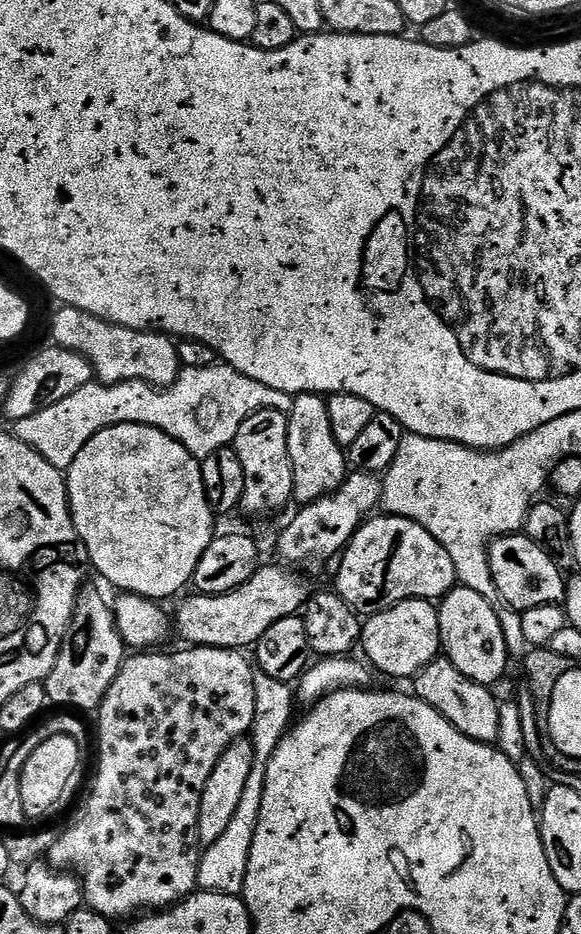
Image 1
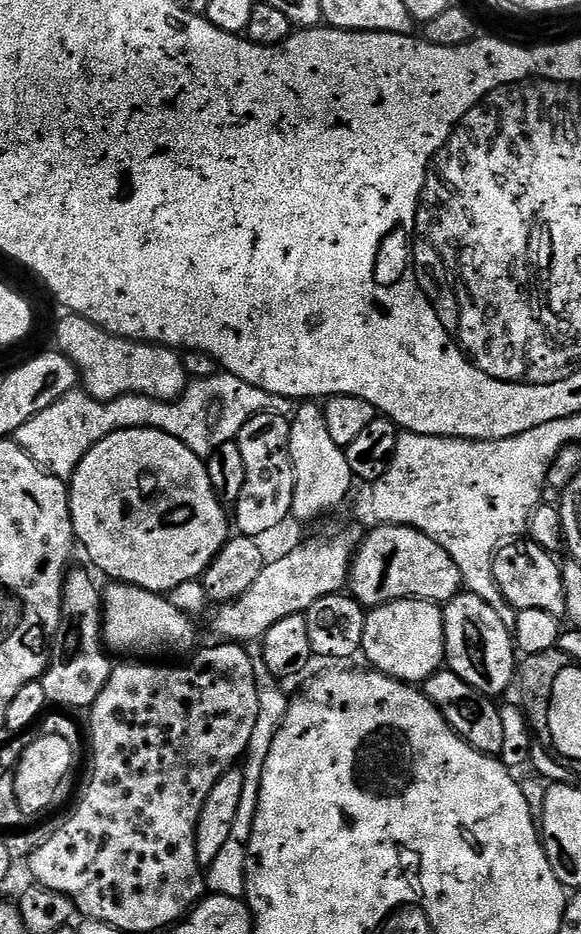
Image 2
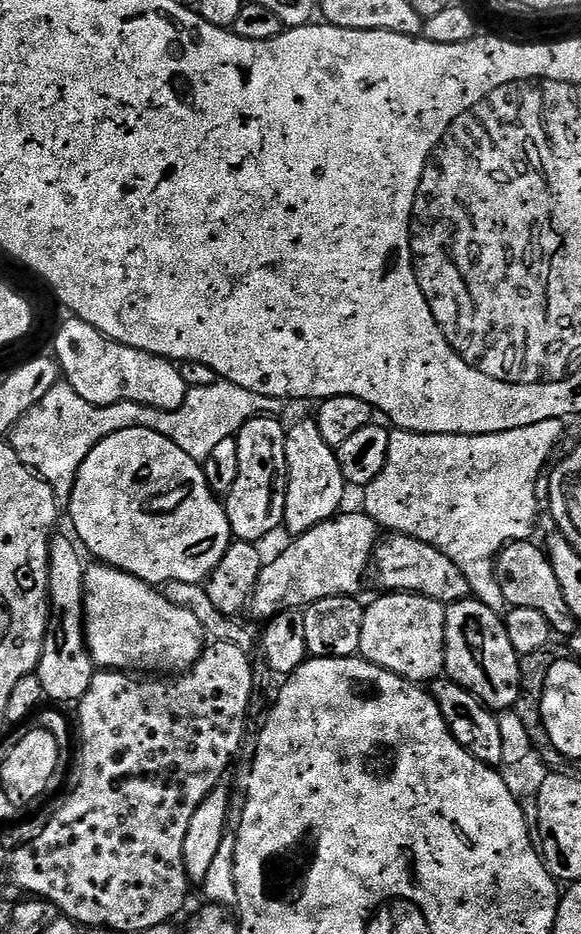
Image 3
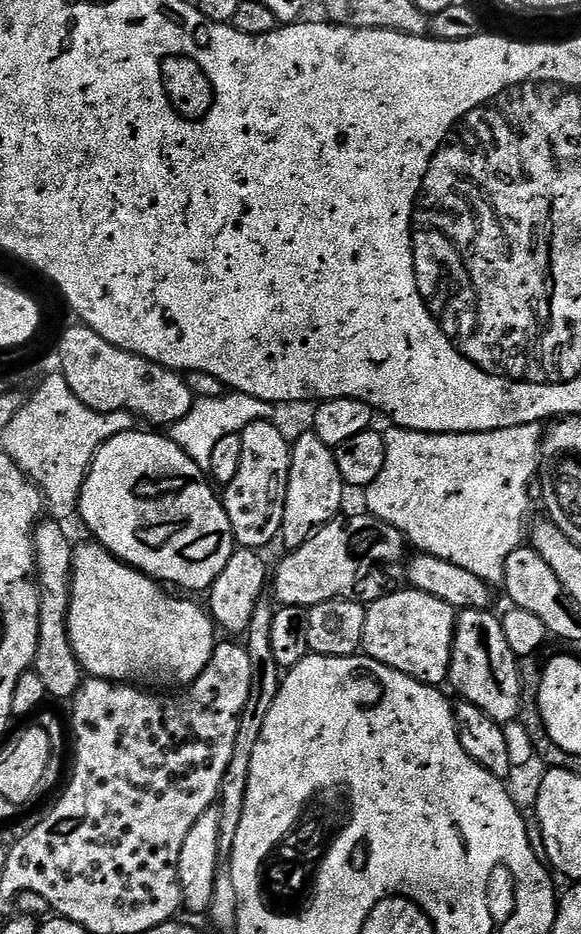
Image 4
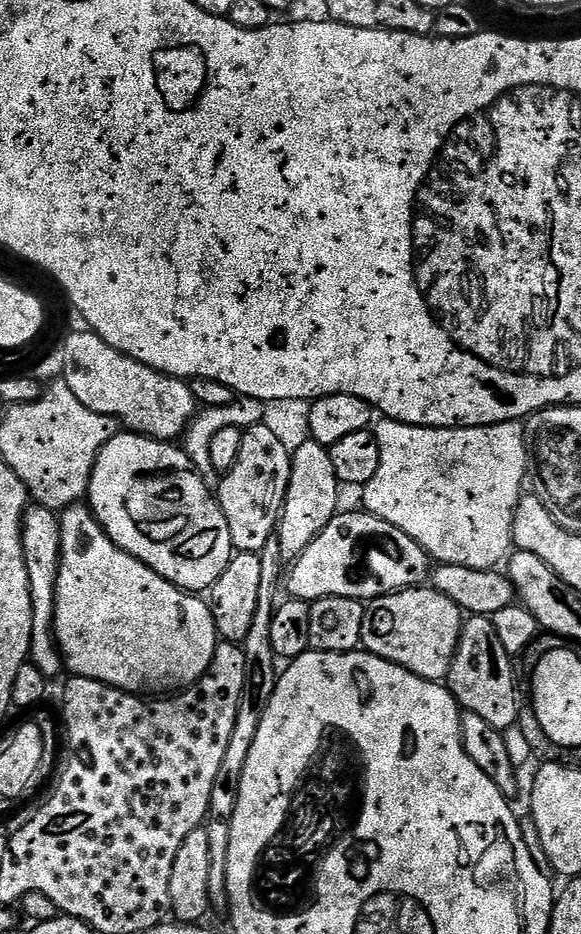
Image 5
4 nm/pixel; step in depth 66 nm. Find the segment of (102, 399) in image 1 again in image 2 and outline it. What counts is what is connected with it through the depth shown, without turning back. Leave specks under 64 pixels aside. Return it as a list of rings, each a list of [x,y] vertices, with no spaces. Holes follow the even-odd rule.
[[[217,374],[205,380],[192,380],[184,395],[176,400],[155,400],[149,396],[135,394],[119,396],[113,400],[95,400],[83,390],[73,390],[67,392],[62,398],[58,398],[54,406],[46,406],[46,410],[34,414],[34,418],[30,418],[26,426],[18,426],[14,439],[16,445],[26,450],[26,454],[30,454],[30,458],[34,458],[34,462],[38,462],[40,468],[68,482],[71,481],[82,458],[86,458],[86,454],[95,444],[123,428],[153,428],[159,432],[165,432],[178,438],[178,442],[182,442],[190,450],[194,450],[194,454],[207,458],[214,450],[218,450],[218,446],[233,443],[239,437],[242,426],[246,426],[246,422],[250,422],[250,418],[257,416],[259,412],[291,417],[294,404],[284,396],[272,396],[268,392],[258,390],[258,386],[250,386],[250,382],[242,382],[242,378],[237,376]]]

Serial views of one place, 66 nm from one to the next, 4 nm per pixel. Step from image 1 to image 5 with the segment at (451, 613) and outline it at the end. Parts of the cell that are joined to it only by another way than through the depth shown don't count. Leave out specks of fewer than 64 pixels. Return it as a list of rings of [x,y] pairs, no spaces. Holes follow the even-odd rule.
[[[469,615],[464,621],[464,628],[460,631],[458,650],[446,681],[446,687],[464,712],[473,712],[486,718],[486,722],[490,722],[490,726],[495,728],[501,730],[512,728],[517,725],[522,707],[522,700],[516,693],[518,672],[516,668],[512,669],[512,664],[514,664],[513,657],[509,656],[507,650],[503,648],[502,641],[498,638],[498,630],[494,630],[492,619],[486,616]]]

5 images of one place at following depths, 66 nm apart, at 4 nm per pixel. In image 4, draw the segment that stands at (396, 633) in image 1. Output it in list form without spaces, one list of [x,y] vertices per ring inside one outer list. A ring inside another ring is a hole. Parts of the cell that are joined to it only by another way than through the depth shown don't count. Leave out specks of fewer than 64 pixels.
[[[414,587],[405,589],[405,592],[389,591],[367,605],[363,651],[418,682],[443,685],[447,681],[452,661],[457,609],[442,602],[442,598],[434,598]]]

